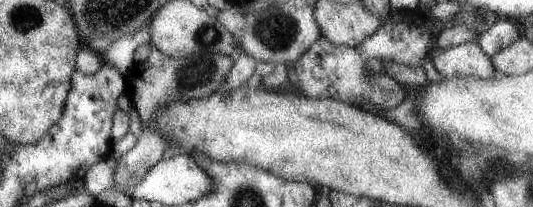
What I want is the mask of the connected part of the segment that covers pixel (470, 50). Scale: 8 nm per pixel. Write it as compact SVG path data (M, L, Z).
M475 41L460 43L449 48L432 47L427 56L443 78L465 76L486 80L496 74L491 64L491 57L486 56Z

